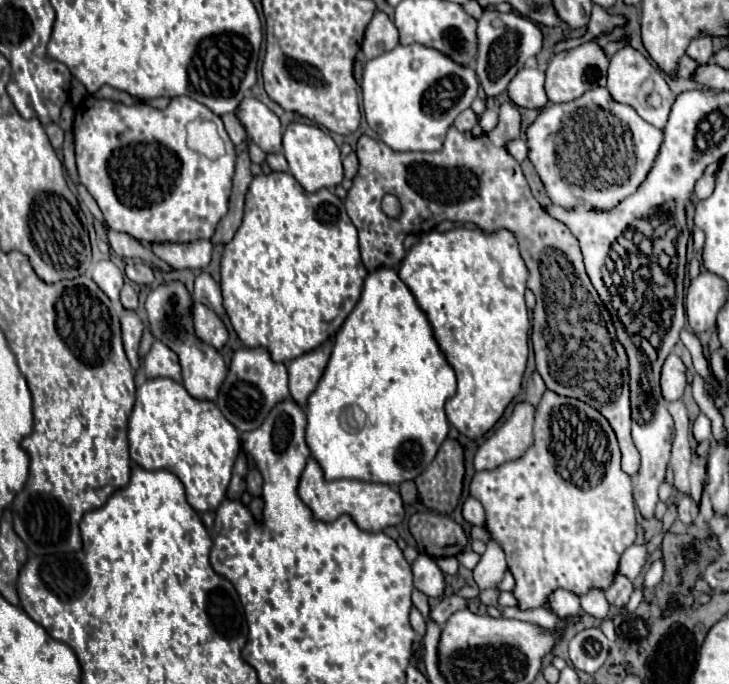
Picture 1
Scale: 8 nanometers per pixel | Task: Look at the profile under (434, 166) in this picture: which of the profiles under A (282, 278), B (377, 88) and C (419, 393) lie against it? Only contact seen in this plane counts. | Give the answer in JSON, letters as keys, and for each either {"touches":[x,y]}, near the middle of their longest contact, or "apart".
{"A":{"touches":[357,235]},"B":{"touches":[412,150]},"C":{"touches":[382,265]}}

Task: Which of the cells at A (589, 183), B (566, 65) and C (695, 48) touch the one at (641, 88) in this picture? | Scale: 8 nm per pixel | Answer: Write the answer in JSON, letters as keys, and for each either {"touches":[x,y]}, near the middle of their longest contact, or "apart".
{"A":{"touches":[633,109]},"B":{"touches":[607,72]},"C":"apart"}

